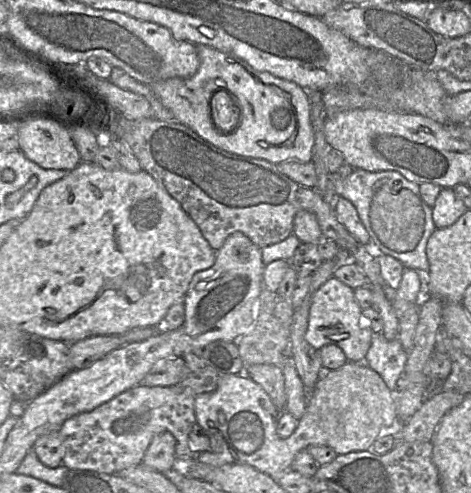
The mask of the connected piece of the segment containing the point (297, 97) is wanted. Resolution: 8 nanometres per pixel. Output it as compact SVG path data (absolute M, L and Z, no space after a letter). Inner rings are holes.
M196 45L198 56L200 59L200 65L196 73L188 78L181 78L181 77L173 77L166 80L155 82L149 86L151 86L151 89L153 92L158 96L158 98L161 100L163 105L165 105L175 116L175 118L185 125L187 125L189 128L191 128L193 131L195 131L200 137L207 140L208 142L212 143L213 145L226 150L228 152L240 155L240 156L247 156L251 158L258 158L258 159L264 159L267 160L273 164L279 164L281 162L285 161L299 161L301 163L310 162L312 160L313 155L313 145L314 145L314 133L313 128L311 126L310 122L310 92L306 89L300 87L294 82L276 77L272 75L269 72L265 71L257 71L253 67L251 67L246 61L242 60L241 58L235 56L231 53L225 53L222 51L219 51L217 49L214 49L212 47L206 46L206 45ZM224 91L226 92L233 101L237 104L237 106L240 108L240 119L237 127L233 131L220 131L216 128L216 123L214 122L214 119L212 117L212 108L211 108L211 100L214 94L217 92Z

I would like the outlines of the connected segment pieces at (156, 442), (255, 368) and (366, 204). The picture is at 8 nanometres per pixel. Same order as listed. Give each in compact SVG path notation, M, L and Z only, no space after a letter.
M170 432L156 434L148 446L142 464L161 473L176 467L175 438Z
M271 364L245 366L244 373L268 394L279 411L285 411L286 394L282 369Z
M361 168L353 169L346 178L337 173L331 173L331 178L334 193L355 206L375 251L396 258L405 268L415 269L420 275L428 272L426 245L436 226L432 208L422 199L418 183L409 181L397 171L367 171Z

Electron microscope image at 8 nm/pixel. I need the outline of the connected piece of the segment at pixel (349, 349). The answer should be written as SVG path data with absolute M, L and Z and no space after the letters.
M330 277L313 294L309 309L306 341L316 350L327 344L337 345L349 362L363 362L372 342L373 331L362 318L354 289L335 277Z

